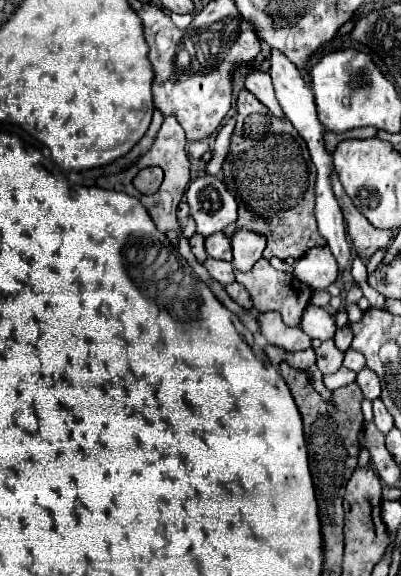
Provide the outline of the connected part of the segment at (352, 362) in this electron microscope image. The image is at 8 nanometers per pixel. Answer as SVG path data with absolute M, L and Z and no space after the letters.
M347 349L345 351L345 361L343 361L343 367L359 373L363 367L365 367L365 357L359 353L359 351L353 351L353 349Z

